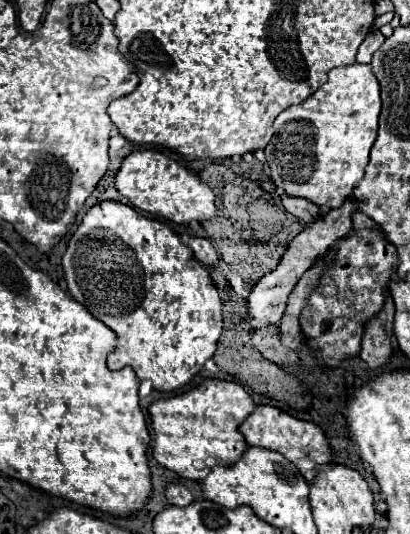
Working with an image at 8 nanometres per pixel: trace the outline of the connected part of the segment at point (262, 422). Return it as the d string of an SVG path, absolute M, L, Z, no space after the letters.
M256 405L254 413L250 413L238 429L244 435L248 445L258 445L258 447L266 447L266 449L274 449L274 451L282 453L290 463L294 463L298 467L298 471L302 475L308 475L312 469L312 479L316 475L316 471L314 471L316 465L332 461L332 451L318 425L296 419L290 413L286 413L274 405Z

